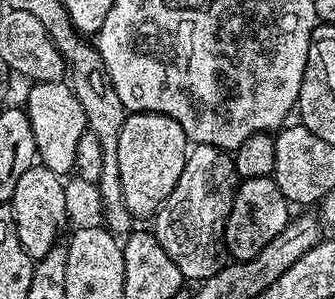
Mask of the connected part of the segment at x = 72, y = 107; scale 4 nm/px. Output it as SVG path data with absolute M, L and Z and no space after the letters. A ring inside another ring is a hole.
M65 80L60 82L33 82L30 87L29 95L26 96L25 103L23 103L23 109L31 124L31 136L35 136L35 148L40 165L62 176L72 175L76 164L79 140L82 139L87 129L87 116L83 114L83 104L79 104L72 86Z

